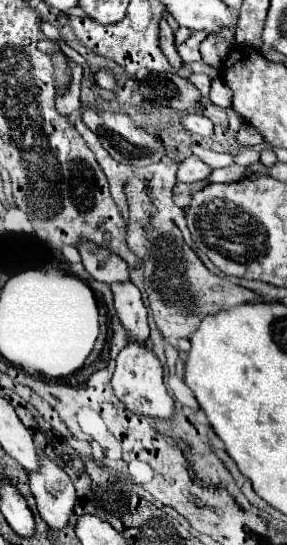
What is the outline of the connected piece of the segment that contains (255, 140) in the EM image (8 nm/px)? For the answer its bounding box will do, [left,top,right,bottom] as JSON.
[238,123,264,147]

